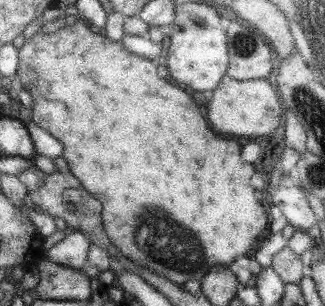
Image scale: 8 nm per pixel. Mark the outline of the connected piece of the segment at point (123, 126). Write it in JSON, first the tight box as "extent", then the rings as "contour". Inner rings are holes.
{"extent":[16,19,268,285],"contour":[[[80,19],[75,25],[65,26],[54,34],[38,32],[26,40],[21,48],[21,61],[16,81],[21,88],[28,89],[34,98],[35,114],[31,120],[34,120],[38,126],[42,126],[44,130],[52,132],[64,143],[63,158],[68,162],[67,166],[71,173],[81,182],[82,187],[102,203],[101,217],[109,239],[136,266],[151,269],[152,272],[159,273],[160,276],[165,276],[176,284],[184,285],[188,280],[203,279],[211,268],[220,266],[229,268],[238,256],[250,254],[263,242],[264,232],[268,228],[268,218],[262,204],[256,200],[254,186],[250,184],[254,166],[242,162],[242,154],[240,154],[242,146],[240,144],[236,146],[236,142],[232,140],[218,138],[208,128],[206,118],[200,114],[196,102],[180,88],[158,78],[158,68],[150,60],[146,60],[146,57],[140,58],[138,54],[126,50],[121,41],[108,40],[104,33],[86,26]]]}

